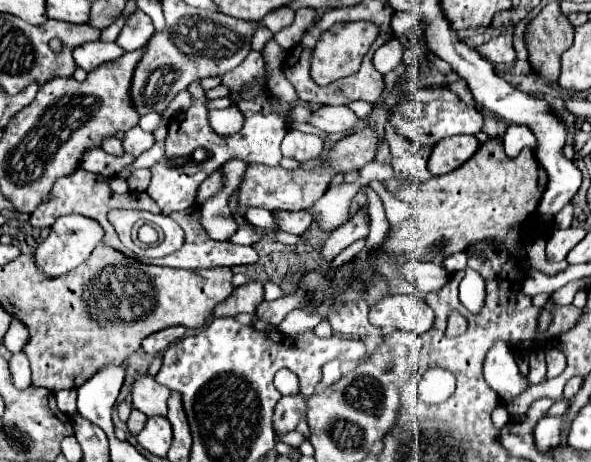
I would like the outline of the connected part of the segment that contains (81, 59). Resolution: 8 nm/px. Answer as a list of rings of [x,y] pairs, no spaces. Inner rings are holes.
[[[96,41],[96,43],[86,43],[84,47],[76,47],[74,51],[74,61],[78,67],[92,71],[96,67],[100,67],[102,63],[114,61],[118,57],[122,57],[126,51],[122,47],[118,47],[116,43],[104,43],[104,41]]]

